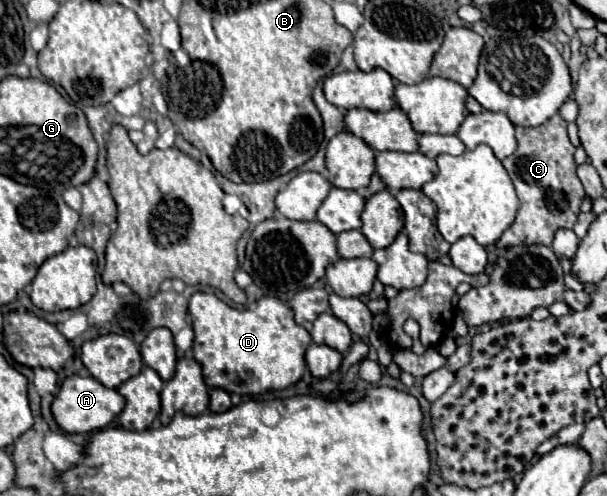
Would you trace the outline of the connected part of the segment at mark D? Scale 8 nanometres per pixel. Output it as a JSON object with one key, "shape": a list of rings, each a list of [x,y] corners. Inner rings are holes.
{"shape":[[[196,292],[190,298],[190,316],[192,316],[192,328],[194,328],[194,358],[202,364],[204,382],[212,388],[224,388],[232,394],[240,396],[256,396],[264,394],[268,390],[284,390],[292,384],[296,384],[304,372],[304,352],[312,344],[312,338],[306,328],[298,326],[294,322],[294,312],[288,304],[278,300],[276,296],[264,296],[258,300],[254,310],[236,310],[222,302],[216,294]]]}

